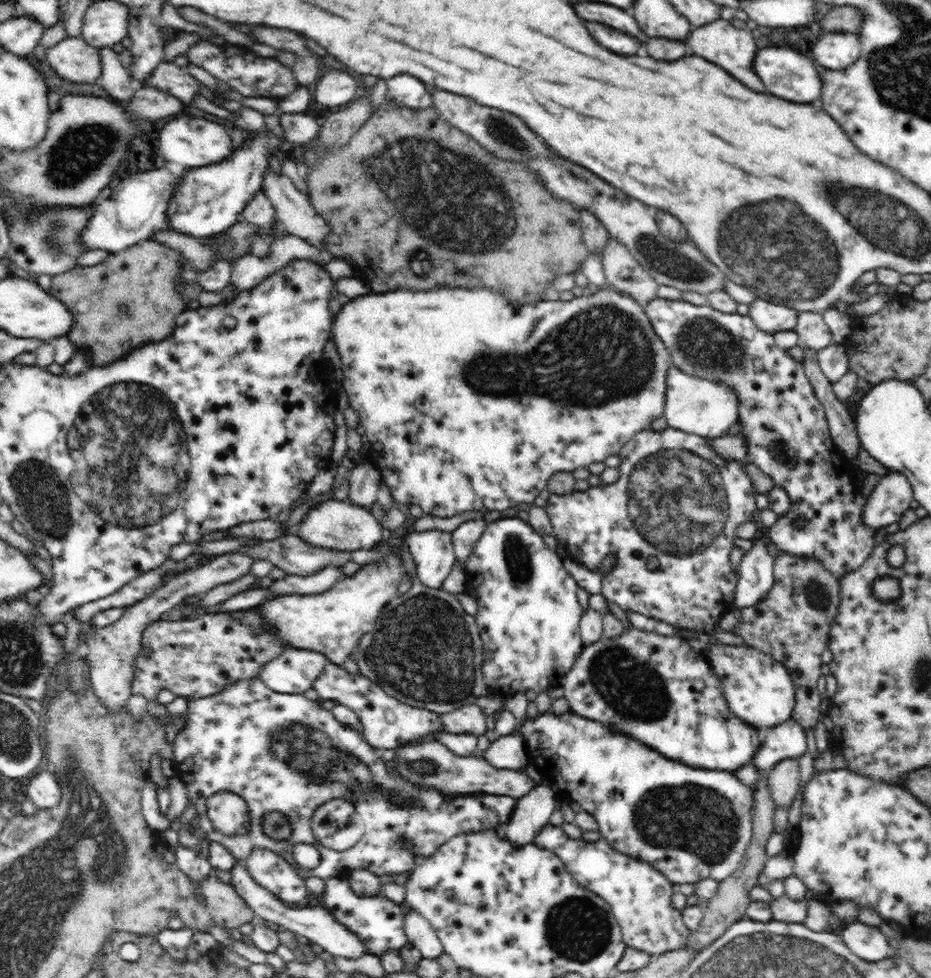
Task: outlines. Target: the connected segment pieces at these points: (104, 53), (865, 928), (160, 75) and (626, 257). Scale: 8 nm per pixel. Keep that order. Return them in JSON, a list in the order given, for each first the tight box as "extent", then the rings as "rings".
[{"extent":[97,48,141,102],"rings":[[[100,48],[100,63],[102,74],[97,80],[97,85],[102,87],[111,98],[120,102],[126,102],[134,96],[136,90],[140,90],[141,84],[136,82],[118,59],[118,53],[112,48]]]},{"extent":[839,921,896,962],"rings":[[[860,921],[847,924],[839,936],[852,953],[868,962],[894,957],[896,953],[879,927],[866,925]]]},{"extent":[143,60,206,110],"rings":[[[166,60],[152,70],[143,86],[156,87],[156,89],[170,93],[179,98],[185,107],[191,110],[190,102],[194,96],[201,92],[206,94],[200,81],[197,81],[184,67],[178,67]]]},{"extent":[602,238,659,307],"rings":[[[608,238],[606,248],[602,250],[602,264],[608,286],[631,296],[643,307],[656,300],[659,284],[635,260],[624,244]]]}]

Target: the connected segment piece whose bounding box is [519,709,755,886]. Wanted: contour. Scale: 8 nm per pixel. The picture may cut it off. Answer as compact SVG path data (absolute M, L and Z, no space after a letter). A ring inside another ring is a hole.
M552 709L543 715L539 715L534 719L527 718L519 726L519 732L526 742L526 754L528 755L528 763L534 765L538 773L548 780L553 786L558 786L559 793L556 797L567 800L568 802L576 802L580 804L580 808L586 813L590 813L598 826L601 837L608 841L608 845L618 853L627 854L632 858L640 858L640 861L652 865L654 869L660 871L672 885L693 884L696 885L700 880L712 878L712 880L723 882L729 878L739 867L748 846L753 840L753 804L755 802L754 789L752 786L743 784L736 774L730 772L720 772L720 770L696 770L690 766L684 766L680 762L672 762L668 758L664 758L662 754L658 754L653 748L644 746L642 742L628 738L627 735L610 730L601 722L593 721L588 718L582 718L575 712L570 710L561 715L553 713Z

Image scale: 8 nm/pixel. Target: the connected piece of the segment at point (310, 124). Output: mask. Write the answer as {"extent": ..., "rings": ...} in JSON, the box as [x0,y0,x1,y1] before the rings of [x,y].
{"extent":[280,112,320,146],"rings":[[[296,112],[296,114],[284,113],[280,118],[280,125],[283,130],[285,140],[294,142],[299,146],[310,144],[320,128],[317,120],[310,118],[306,112]]]}

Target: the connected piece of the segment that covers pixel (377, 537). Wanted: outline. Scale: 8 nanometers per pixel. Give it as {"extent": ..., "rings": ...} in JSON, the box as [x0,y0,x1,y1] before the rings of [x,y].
{"extent":[298,498,382,551],"rings":[[[330,498],[310,509],[298,526],[298,537],[314,546],[339,551],[370,550],[382,542],[382,524],[370,510]]]}

